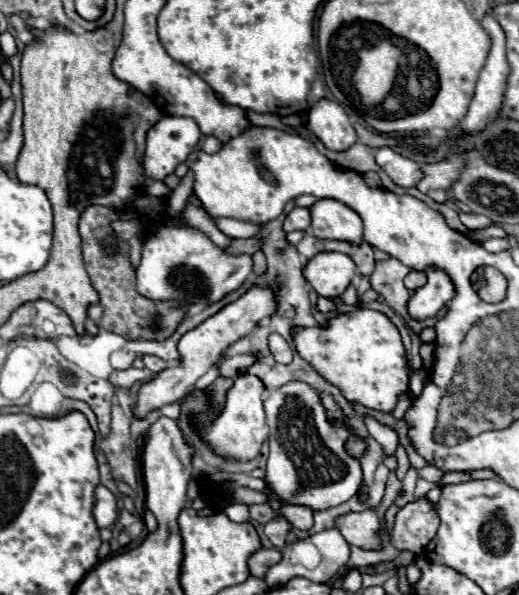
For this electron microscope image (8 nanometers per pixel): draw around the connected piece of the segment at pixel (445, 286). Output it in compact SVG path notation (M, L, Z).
M430 268L426 270L426 276L426 286L418 288L408 300L408 314L412 320L426 320L436 316L454 296L454 288L446 272Z

